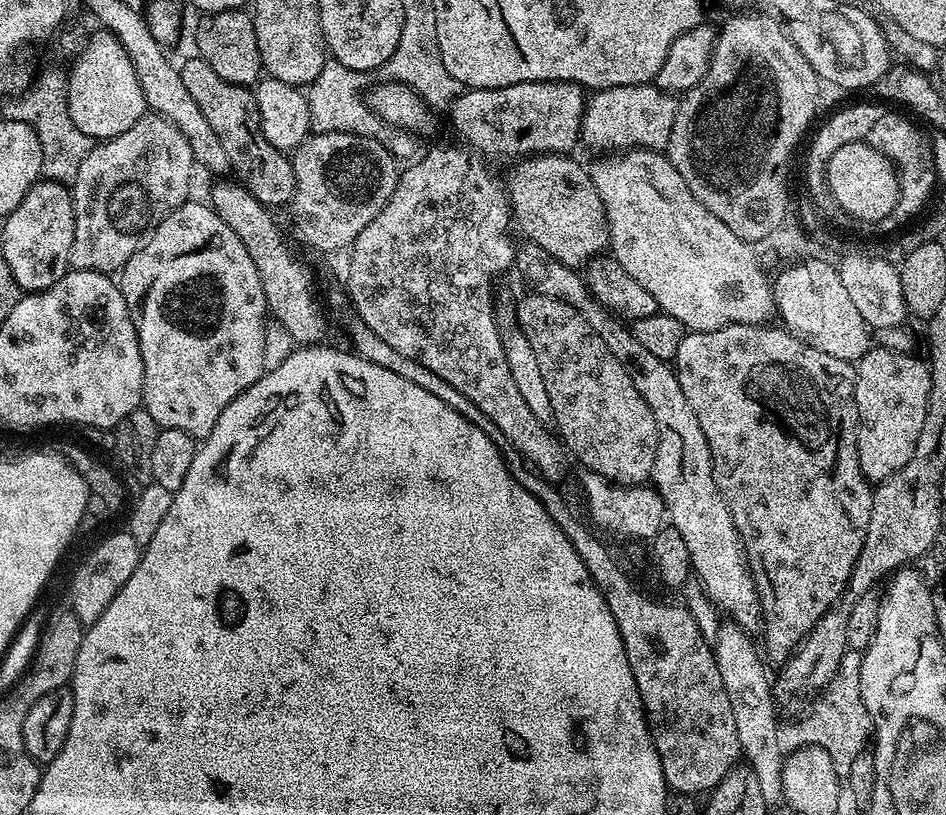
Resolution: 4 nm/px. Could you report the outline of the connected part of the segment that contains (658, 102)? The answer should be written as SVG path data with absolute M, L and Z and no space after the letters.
M655 83L602 88L587 97L580 139L583 147L604 154L633 148L664 150L670 142L670 129L679 108L680 100L673 93L657 88Z

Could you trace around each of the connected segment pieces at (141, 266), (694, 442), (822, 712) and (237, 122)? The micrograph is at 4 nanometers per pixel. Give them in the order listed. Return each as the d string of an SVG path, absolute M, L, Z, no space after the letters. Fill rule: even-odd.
M185 202L180 208L176 208L172 213L167 216L165 220L160 221L155 228L152 229L150 235L141 244L140 248L134 253L124 267L118 273L118 283L120 286L120 293L122 298L126 298L126 306L130 310L130 318L134 322L134 330L138 338L138 346L142 354L142 366L144 367L144 395L142 397L142 407L145 412L150 414L150 418L154 418L154 422L160 428L173 428L174 430L182 430L186 434L190 434L194 438L207 438L208 435L214 430L214 426L218 422L218 418L222 418L222 410L226 410L226 406L230 406L230 402L234 402L234 398L238 398L250 386L254 386L254 382L258 382L260 377L266 371L266 363L264 359L268 356L268 336L264 333L264 316L269 315L268 303L262 294L262 282L258 278L258 270L254 270L254 262L250 259L250 254L246 254L246 246L242 246L241 240L238 239L238 234L234 234L234 230L230 230L230 226L226 226L226 222L222 222L222 218L218 218L218 214L207 203L192 204L193 202Z
M525 241L517 247L514 266L530 284L531 288L529 289L535 295L558 298L562 302L574 306L574 310L578 310L578 314L582 314L582 318L586 318L588 325L600 335L602 342L606 342L610 354L614 354L614 358L618 358L618 362L622 362L622 366L630 374L634 386L638 386L638 394L642 394L642 398L646 398L646 406L650 406L650 414L654 414L656 419L658 438L660 439L650 480L664 500L667 523L682 534L682 540L686 542L686 550L690 550L692 572L700 579L706 594L716 604L717 609L724 614L729 612L732 615L729 616L731 623L743 628L745 632L755 633L755 628L757 631L762 624L756 583L748 568L748 558L744 555L744 545L741 544L740 535L734 526L734 518L714 482L712 455L710 446L706 442L706 434L702 434L702 426L698 426L698 417L694 415L694 410L690 410L690 402L686 402L686 394L682 394L682 386L678 386L675 367L669 361L654 358L654 354L650 354L650 350L646 350L646 346L642 346L642 342L638 342L638 338L634 338L631 327L628 327L608 309L603 308L593 298L587 281L577 269L558 262L536 243Z
M848 649L840 663L836 677L827 689L809 701L805 710L790 722L783 721L777 730L777 742L784 754L803 747L822 747L828 752L835 764L846 768L860 752L865 751L867 740L871 739L874 729L861 692L861 658L863 653Z
M199 58L188 60L184 65L181 63L178 69L187 93L194 98L195 105L202 110L203 117L210 122L214 133L218 134L235 179L246 190L250 190L250 194L254 194L258 202L267 204L269 209L276 210L279 204L287 205L296 189L292 161L270 142L266 142L260 129L260 115L253 89L226 82L226 78L218 78L214 69Z

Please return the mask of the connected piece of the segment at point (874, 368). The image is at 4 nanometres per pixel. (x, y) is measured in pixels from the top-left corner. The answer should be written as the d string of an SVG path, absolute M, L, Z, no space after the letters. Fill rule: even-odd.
M872 346L854 367L860 419L856 427L858 462L866 479L879 482L898 474L914 458L914 445L926 419L926 398L930 398L930 370L912 352L895 352L879 346Z

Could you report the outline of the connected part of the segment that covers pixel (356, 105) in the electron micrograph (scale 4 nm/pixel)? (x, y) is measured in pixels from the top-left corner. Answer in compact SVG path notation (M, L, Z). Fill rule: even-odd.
M328 58L317 78L306 90L308 109L311 112L311 129L317 132L350 132L356 136L372 136L386 141L388 149L397 163L407 166L415 163L422 154L417 137L403 130L386 128L383 120L369 110L367 101L358 96L358 90L366 80L365 73L350 70L337 60Z

